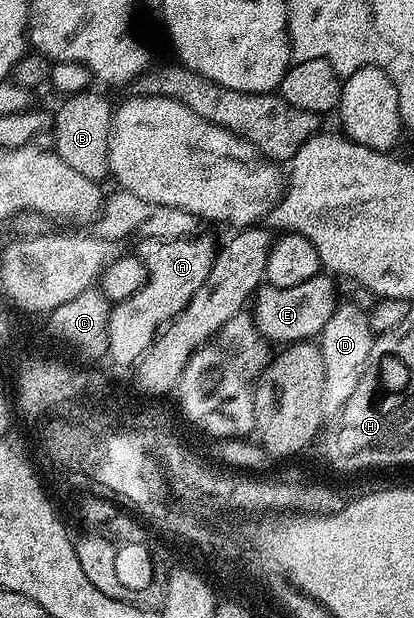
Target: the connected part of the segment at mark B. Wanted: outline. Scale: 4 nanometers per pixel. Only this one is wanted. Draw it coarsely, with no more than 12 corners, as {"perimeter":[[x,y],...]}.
{"perimeter":[[94,90],[60,102],[52,147],[83,178],[110,175],[114,105]]}

